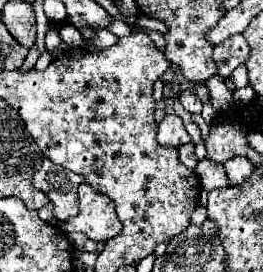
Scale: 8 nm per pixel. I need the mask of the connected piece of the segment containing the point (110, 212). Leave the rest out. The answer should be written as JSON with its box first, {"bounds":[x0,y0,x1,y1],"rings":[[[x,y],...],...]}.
{"bounds":[64,184,122,242],"rings":[[[80,184],[78,198],[80,212],[64,224],[66,232],[84,232],[90,240],[96,242],[106,242],[122,232],[122,224],[108,196],[94,192],[88,184]]]}

